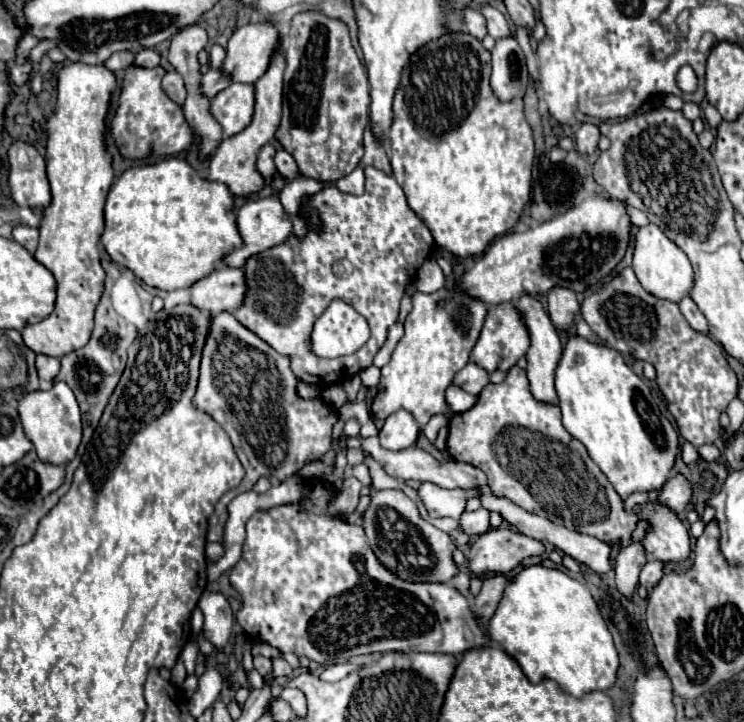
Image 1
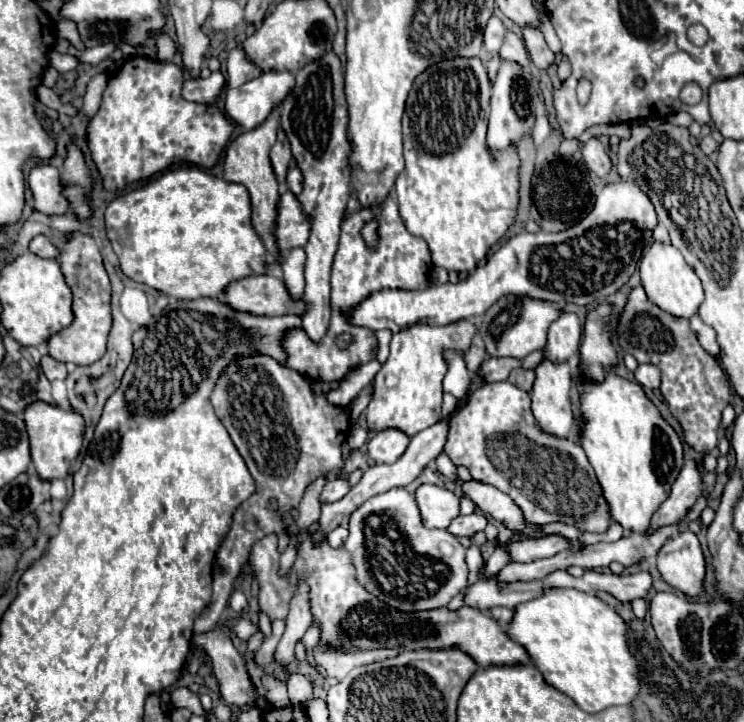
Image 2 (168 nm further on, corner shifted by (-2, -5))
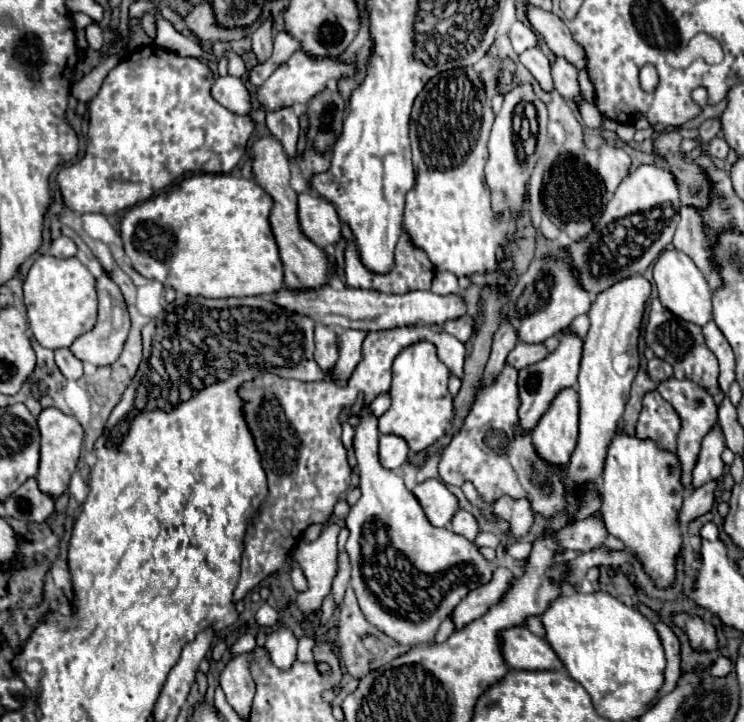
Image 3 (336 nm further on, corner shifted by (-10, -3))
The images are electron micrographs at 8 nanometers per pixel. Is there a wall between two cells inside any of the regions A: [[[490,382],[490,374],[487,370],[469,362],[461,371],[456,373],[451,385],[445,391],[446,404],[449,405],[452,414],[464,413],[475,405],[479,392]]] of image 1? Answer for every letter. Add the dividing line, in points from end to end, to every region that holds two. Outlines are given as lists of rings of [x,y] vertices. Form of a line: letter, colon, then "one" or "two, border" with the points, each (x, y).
A: two, border (451, 382), (464, 389), (477, 396)

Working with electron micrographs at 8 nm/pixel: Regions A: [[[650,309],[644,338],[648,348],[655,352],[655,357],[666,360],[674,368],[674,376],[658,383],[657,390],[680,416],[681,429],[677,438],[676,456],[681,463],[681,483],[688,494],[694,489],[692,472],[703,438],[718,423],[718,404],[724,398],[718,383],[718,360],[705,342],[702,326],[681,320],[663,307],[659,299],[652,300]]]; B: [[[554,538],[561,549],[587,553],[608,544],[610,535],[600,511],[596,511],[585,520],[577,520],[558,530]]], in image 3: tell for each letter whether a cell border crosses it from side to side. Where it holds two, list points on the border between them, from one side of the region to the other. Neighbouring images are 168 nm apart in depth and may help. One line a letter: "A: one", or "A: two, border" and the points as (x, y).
A: two, border (673, 376), (678, 379), (692, 379), (712, 396), (717, 405)
B: one

